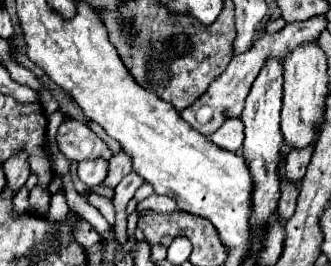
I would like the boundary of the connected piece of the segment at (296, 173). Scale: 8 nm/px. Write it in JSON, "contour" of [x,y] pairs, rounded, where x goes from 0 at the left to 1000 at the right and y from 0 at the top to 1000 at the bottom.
{"contour":[[[949,541],[931,549],[924,564],[882,564],[864,586],[864,677],[870,684],[906,684],[918,669],[943,571],[949,571]]]}

